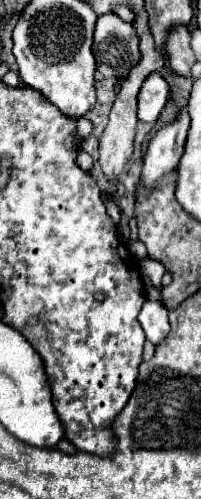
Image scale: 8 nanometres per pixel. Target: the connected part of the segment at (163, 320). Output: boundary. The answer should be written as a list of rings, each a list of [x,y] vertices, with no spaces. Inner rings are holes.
[[[146,301],[138,321],[146,333],[146,339],[152,341],[154,345],[162,343],[166,335],[170,333],[170,323],[168,323],[168,311],[162,301]]]

